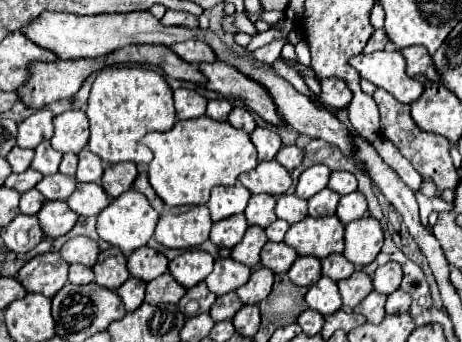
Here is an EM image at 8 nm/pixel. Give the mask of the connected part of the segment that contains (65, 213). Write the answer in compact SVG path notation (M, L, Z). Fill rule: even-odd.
M64 200L46 202L42 206L42 212L38 212L40 228L44 230L48 238L58 238L58 236L68 234L74 228L76 218L78 214L72 212Z

